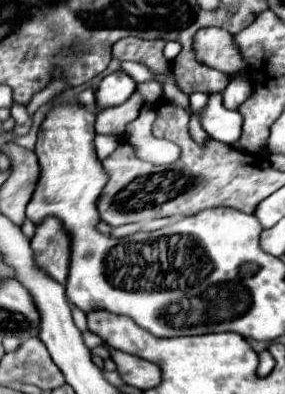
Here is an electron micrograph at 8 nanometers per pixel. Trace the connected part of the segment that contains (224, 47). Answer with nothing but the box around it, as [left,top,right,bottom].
[195,28,247,76]

